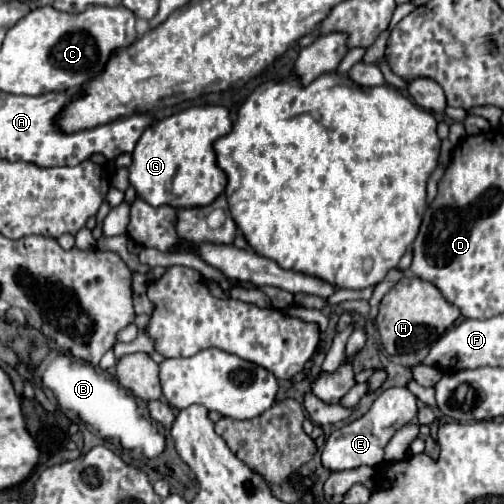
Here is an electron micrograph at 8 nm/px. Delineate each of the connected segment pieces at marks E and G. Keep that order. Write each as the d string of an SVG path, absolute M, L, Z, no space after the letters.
M387 388L379 394L367 414L357 418L355 422L335 430L327 442L321 456L321 462L329 470L349 470L357 466L377 466L383 462L383 448L393 438L393 434L409 424L417 416L417 398L409 392L409 388Z
M193 106L149 126L137 140L135 150L131 154L133 162L129 166L129 182L137 190L137 196L155 208L163 204L173 208L209 206L227 186L227 176L217 166L213 144L217 138L229 134L229 130L231 130L231 120L227 108L223 106Z

